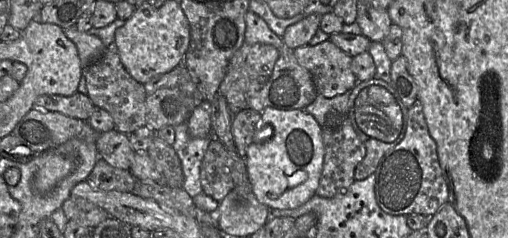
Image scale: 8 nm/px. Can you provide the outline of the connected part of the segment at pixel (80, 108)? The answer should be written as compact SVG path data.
M79 92L72 96L41 95L35 100L34 107L40 110L59 112L87 122L94 110L94 105L88 95Z

